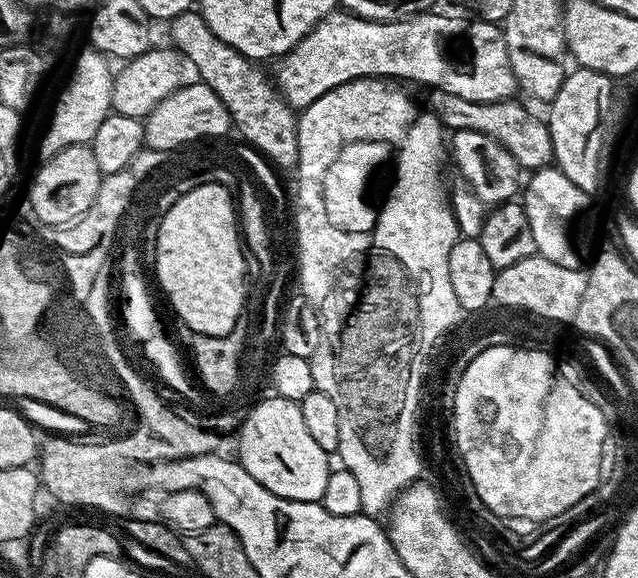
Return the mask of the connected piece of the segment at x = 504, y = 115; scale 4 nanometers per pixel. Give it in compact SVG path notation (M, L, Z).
M433 89L427 105L433 114L444 123L449 131L477 130L502 144L514 160L525 171L535 172L545 169L553 161L552 137L548 131L548 123L543 117L535 118L522 103L517 100L507 102L471 102L454 96L454 92Z

